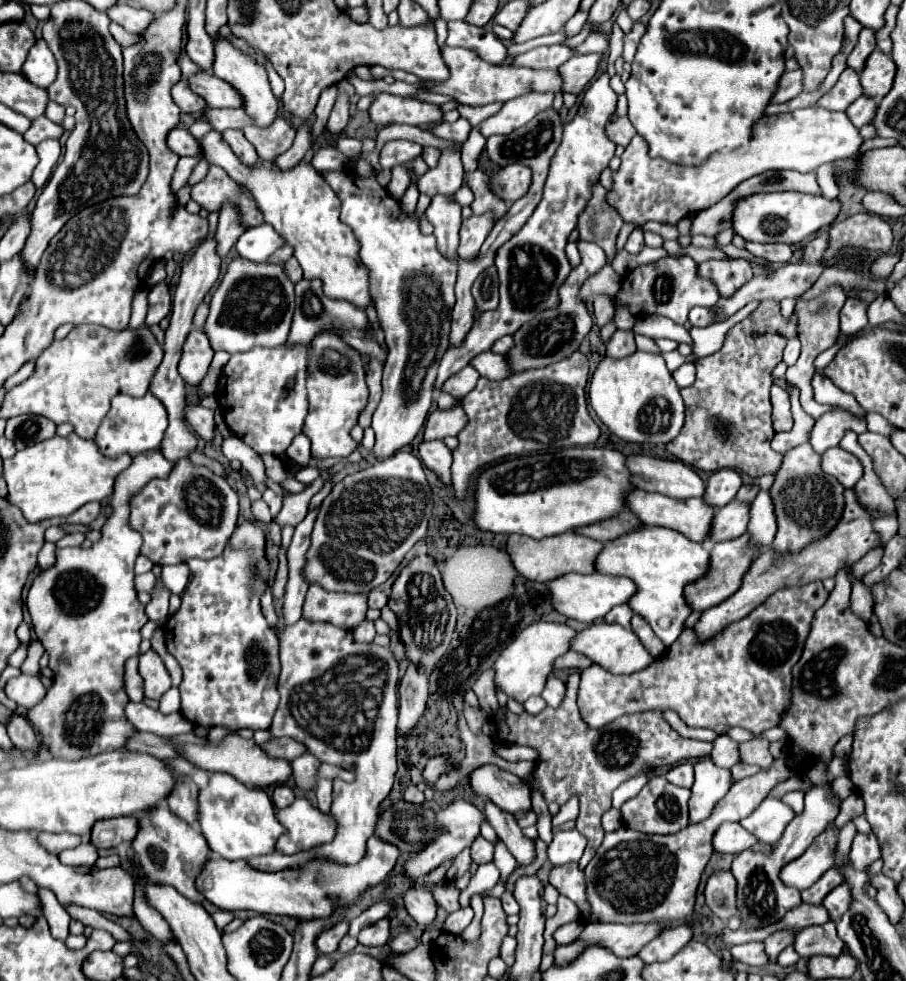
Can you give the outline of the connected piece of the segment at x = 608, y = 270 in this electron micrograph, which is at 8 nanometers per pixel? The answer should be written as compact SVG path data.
M605 265L599 273L595 273L595 277L587 279L587 283L583 285L583 291L579 295L583 299L593 297L597 293L605 293L605 295L613 297L619 289L621 289L621 275L617 275L611 265Z

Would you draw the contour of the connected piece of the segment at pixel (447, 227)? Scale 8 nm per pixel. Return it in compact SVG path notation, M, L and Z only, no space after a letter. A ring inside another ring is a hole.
M435 195L431 205L425 211L425 219L435 227L433 235L437 237L439 251L445 257L457 259L459 245L459 227L461 227L461 207L449 195Z

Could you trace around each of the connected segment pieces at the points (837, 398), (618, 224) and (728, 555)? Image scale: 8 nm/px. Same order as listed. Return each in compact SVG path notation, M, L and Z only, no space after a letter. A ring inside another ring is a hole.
M815 373L813 379L811 379L811 387L813 387L813 395L815 395L817 403L827 403L827 405L843 407L853 417L863 417L865 415L865 411L859 407L859 403L855 399L851 399L847 393L843 393L841 389L837 389L829 381L829 377L825 373Z
M597 185L587 209L579 215L577 231L581 233L581 241L599 245L607 255L607 263L611 263L617 253L615 243L623 223L619 211L607 203L607 189Z
M745 533L743 537L737 537L731 541L721 541L721 543L713 545L711 557L709 557L709 571L701 579L685 585L685 599L691 607L691 611L705 611L713 605L719 605L721 601L725 601L729 595L733 595L737 591L737 587L741 585L743 573L751 565L751 559L759 553L759 549L747 547L747 541L749 541L749 537Z

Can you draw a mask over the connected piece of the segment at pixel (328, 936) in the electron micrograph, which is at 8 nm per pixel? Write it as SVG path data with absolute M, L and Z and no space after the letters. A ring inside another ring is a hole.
M343 919L339 925L323 931L323 935L317 937L317 941L315 941L315 943L317 943L317 949L319 949L321 953L325 953L325 955L335 953L337 947L339 947L339 941L347 935L347 931L349 931L349 923Z

